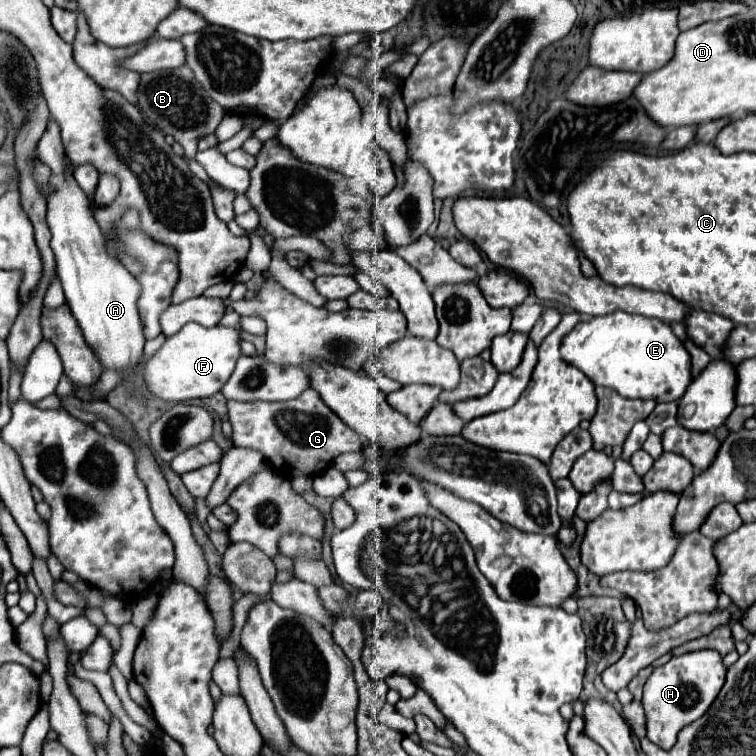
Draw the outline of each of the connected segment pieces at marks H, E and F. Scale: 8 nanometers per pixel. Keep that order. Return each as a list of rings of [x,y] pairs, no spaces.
[[[696,650],[670,658],[664,666],[654,668],[652,676],[644,684],[642,706],[646,714],[646,738],[668,750],[676,744],[678,732],[698,720],[718,696],[726,676],[726,666],[716,650]]]
[[[614,312],[576,324],[562,340],[562,358],[582,370],[596,386],[606,386],[624,398],[676,402],[692,382],[692,358],[666,322]]]
[[[186,324],[178,334],[168,336],[164,346],[146,364],[148,390],[170,402],[184,402],[196,398],[208,398],[216,394],[232,376],[234,364],[240,358],[240,332],[228,326],[198,326]]]

